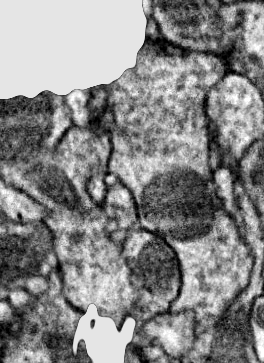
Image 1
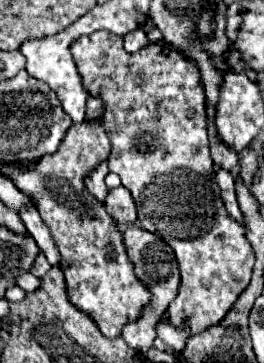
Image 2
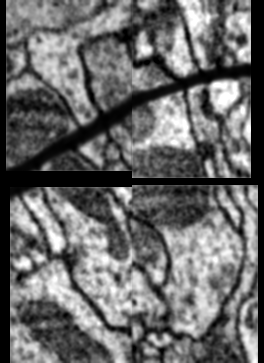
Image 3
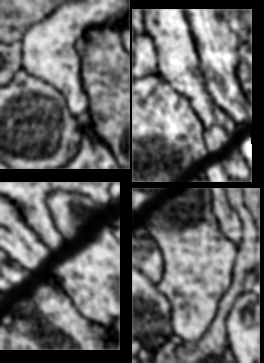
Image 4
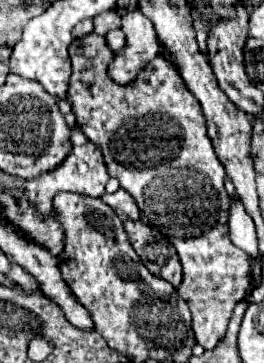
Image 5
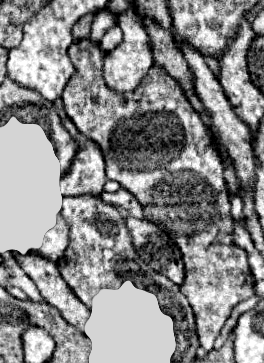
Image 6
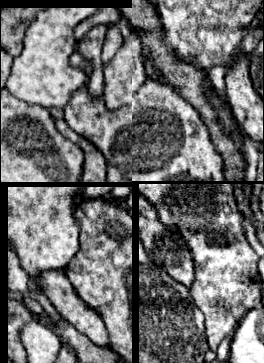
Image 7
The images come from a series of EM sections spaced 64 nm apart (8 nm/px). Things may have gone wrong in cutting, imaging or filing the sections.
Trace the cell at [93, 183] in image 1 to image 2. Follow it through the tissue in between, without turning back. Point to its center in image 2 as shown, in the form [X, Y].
[95, 185]

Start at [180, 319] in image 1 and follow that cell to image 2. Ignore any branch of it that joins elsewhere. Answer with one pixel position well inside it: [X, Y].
[176, 339]

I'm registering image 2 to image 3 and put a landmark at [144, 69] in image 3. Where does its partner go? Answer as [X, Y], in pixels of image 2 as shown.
[152, 56]

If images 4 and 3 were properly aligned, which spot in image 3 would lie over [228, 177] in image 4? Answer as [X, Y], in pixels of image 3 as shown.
[233, 161]

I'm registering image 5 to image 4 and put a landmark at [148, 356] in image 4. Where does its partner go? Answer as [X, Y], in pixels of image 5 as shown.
[163, 362]

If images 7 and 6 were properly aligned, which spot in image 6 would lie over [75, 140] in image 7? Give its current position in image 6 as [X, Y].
[74, 133]

